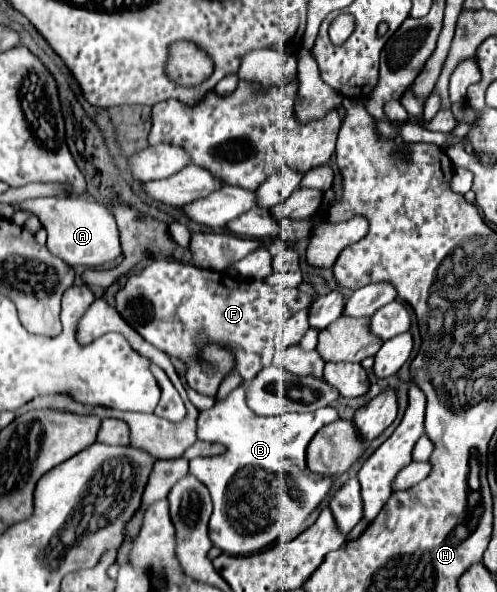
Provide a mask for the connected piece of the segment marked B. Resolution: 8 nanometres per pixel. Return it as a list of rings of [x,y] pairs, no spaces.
[[[242,385],[224,401],[200,413],[198,439],[226,447],[222,455],[190,459],[190,473],[204,481],[214,501],[212,523],[208,523],[208,535],[214,547],[220,547],[228,555],[250,555],[280,539],[294,539],[304,531],[306,517],[332,487],[332,477],[308,471],[306,447],[316,431],[336,417],[338,413],[332,407],[310,413],[258,417],[246,405]]]

